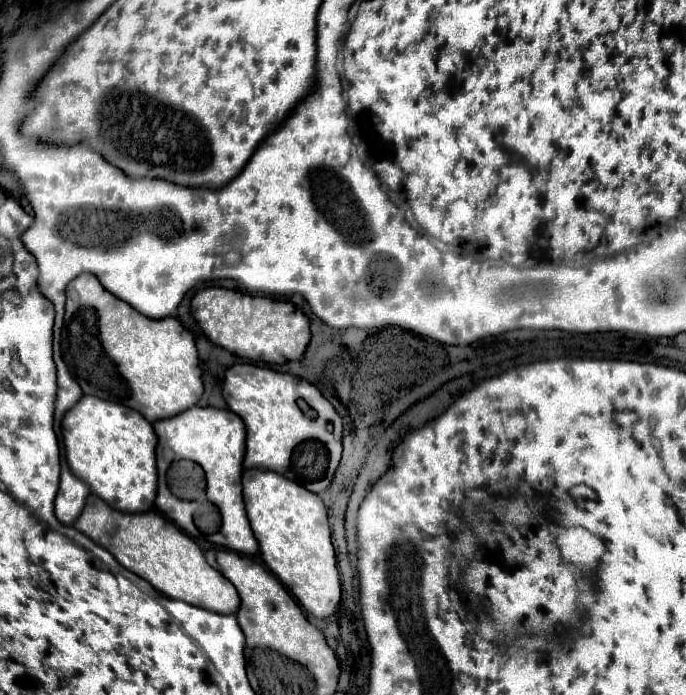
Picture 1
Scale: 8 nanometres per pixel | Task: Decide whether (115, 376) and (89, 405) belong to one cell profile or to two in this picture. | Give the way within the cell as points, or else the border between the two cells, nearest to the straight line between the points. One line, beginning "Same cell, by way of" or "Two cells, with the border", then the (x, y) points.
Two cells, with the border (84, 394), (93, 394), (97, 397), (132, 407), (139, 411), (139, 413), (142, 413), (145, 419), (152, 424)

